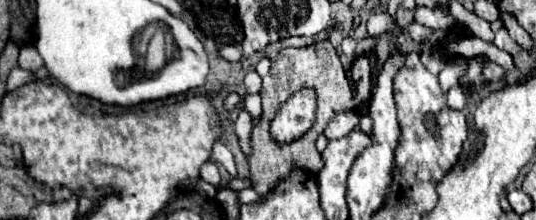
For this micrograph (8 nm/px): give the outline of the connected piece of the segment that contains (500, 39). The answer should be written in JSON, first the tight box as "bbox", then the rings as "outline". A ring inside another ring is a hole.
{"bbox":[493,29,519,55],"outline":[[[499,29],[499,31],[495,33],[493,43],[495,43],[499,49],[503,49],[503,51],[507,51],[507,53],[511,53],[511,55],[517,55],[517,53],[519,53],[519,45],[509,37],[507,29]]]}

